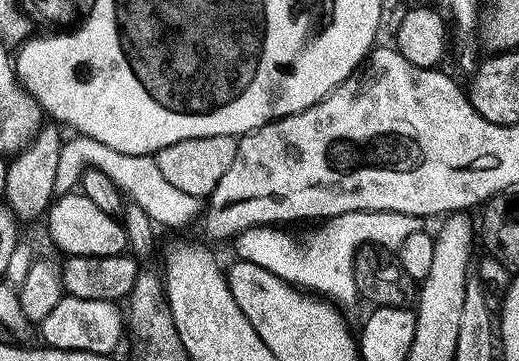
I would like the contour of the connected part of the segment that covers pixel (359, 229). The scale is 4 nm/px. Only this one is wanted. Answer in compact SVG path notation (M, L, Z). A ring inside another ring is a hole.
M348 212L330 216L314 228L317 229L306 236L292 236L281 226L248 228L235 237L231 247L237 251L236 259L255 262L255 266L263 266L263 270L302 290L349 304L358 299L353 277L353 260L357 252L365 245L395 250L410 234L422 231L423 220L415 214L398 212Z

